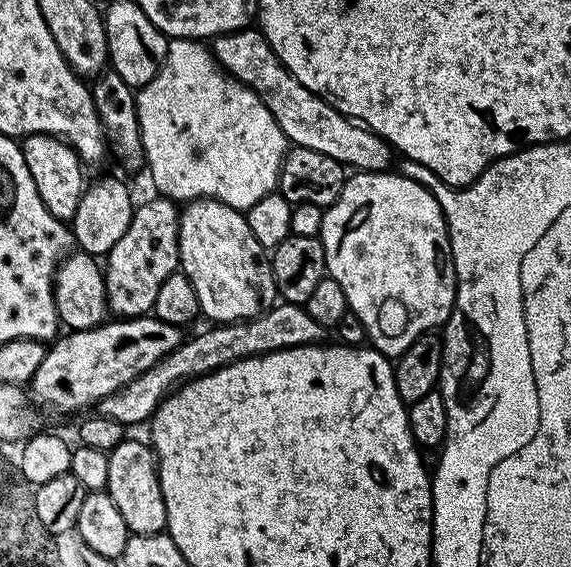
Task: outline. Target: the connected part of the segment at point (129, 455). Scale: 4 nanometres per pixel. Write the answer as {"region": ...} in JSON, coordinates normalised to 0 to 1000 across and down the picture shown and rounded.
{"region":[[[217,772],[191,799],[191,843],[184,866],[198,878],[212,914],[219,914],[224,940],[238,945],[275,945],[292,929],[289,878],[282,871],[278,822],[263,781]]]}

